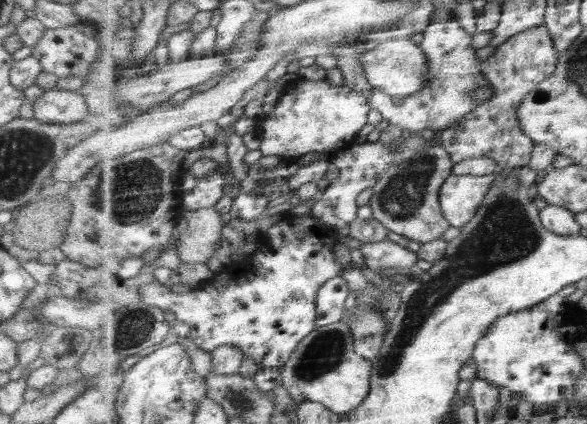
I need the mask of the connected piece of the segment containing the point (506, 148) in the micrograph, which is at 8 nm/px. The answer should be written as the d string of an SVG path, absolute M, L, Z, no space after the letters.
M545 22L509 38L491 59L484 60L484 75L496 88L492 101L481 104L441 136L455 163L477 157L493 159L498 169L525 167L531 163L536 141L526 134L518 109L527 96L558 70L560 51Z

